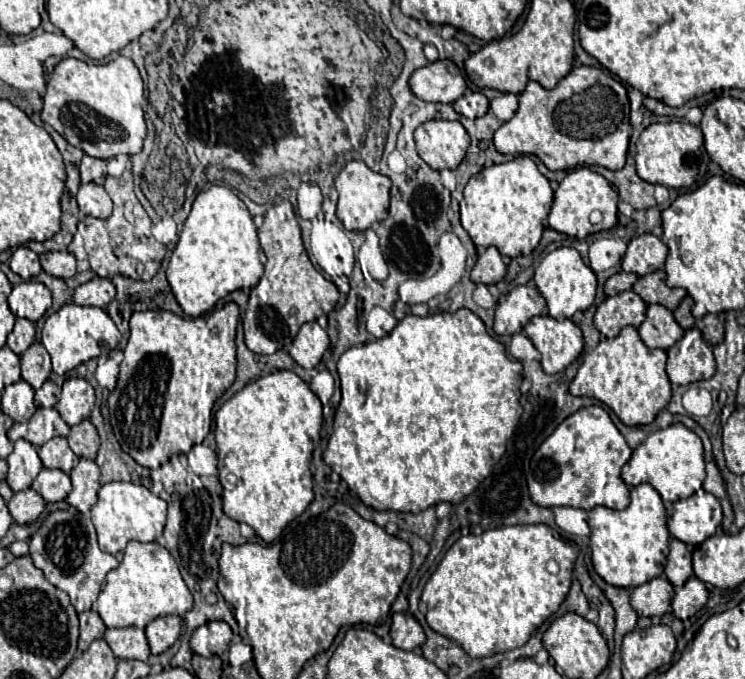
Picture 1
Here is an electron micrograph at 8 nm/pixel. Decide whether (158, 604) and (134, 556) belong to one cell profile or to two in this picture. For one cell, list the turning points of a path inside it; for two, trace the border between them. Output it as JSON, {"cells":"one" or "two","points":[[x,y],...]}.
{"cells":"one","points":[[134,566]]}

